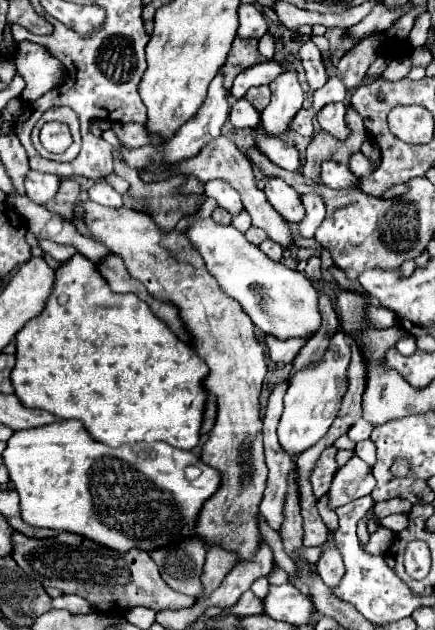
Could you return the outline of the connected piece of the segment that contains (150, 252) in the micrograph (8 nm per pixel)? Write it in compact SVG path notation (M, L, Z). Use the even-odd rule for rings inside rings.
M87 200L83 204L83 220L91 232L91 238L105 244L109 252L123 258L129 274L145 284L149 294L159 300L173 302L181 310L181 318L187 330L193 334L193 348L209 366L205 388L209 396L217 400L217 422L209 440L203 446L201 460L217 468L223 476L221 488L205 502L197 534L207 544L219 544L239 554L239 560L247 560L255 554L261 534L255 514L267 480L267 464L263 456L261 436L261 382L267 372L265 350L255 338L255 326L241 306L229 298L207 272L205 262L187 240L185 232L165 234L151 220L149 214L139 212L125 202L121 208L107 208Z

